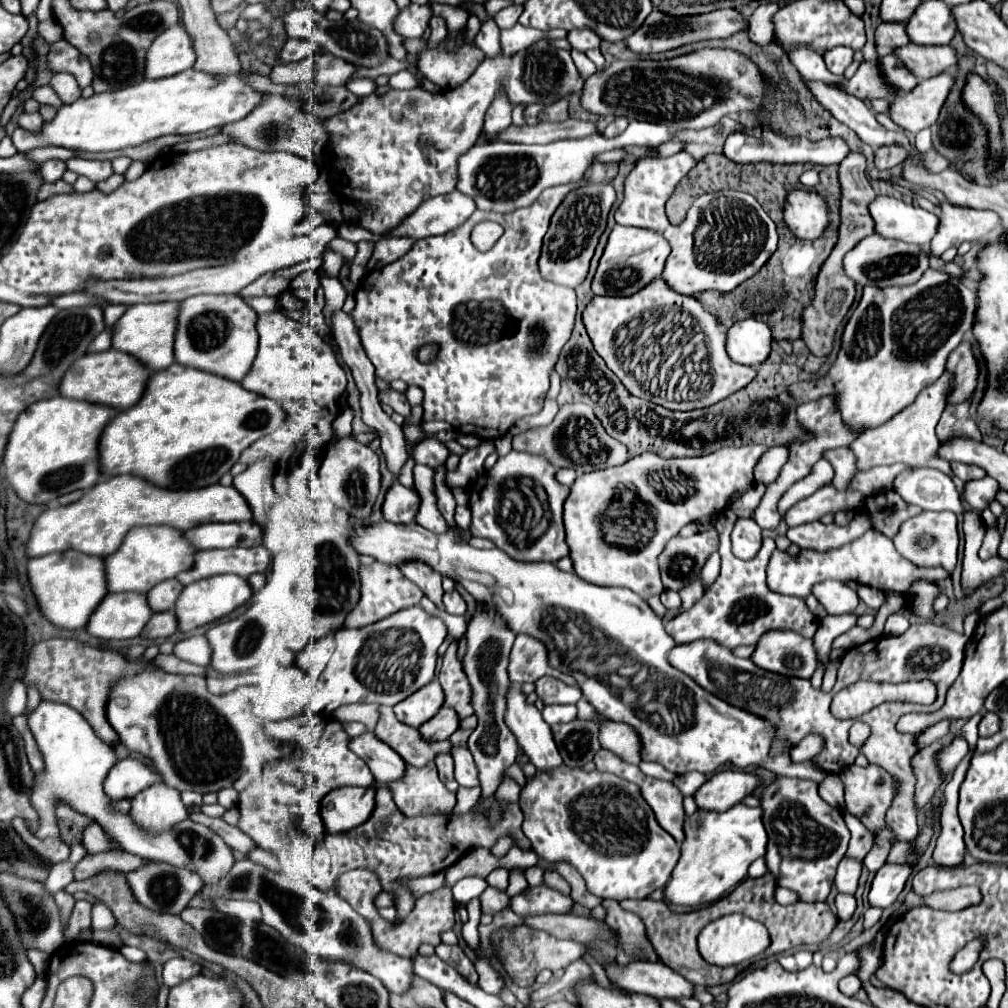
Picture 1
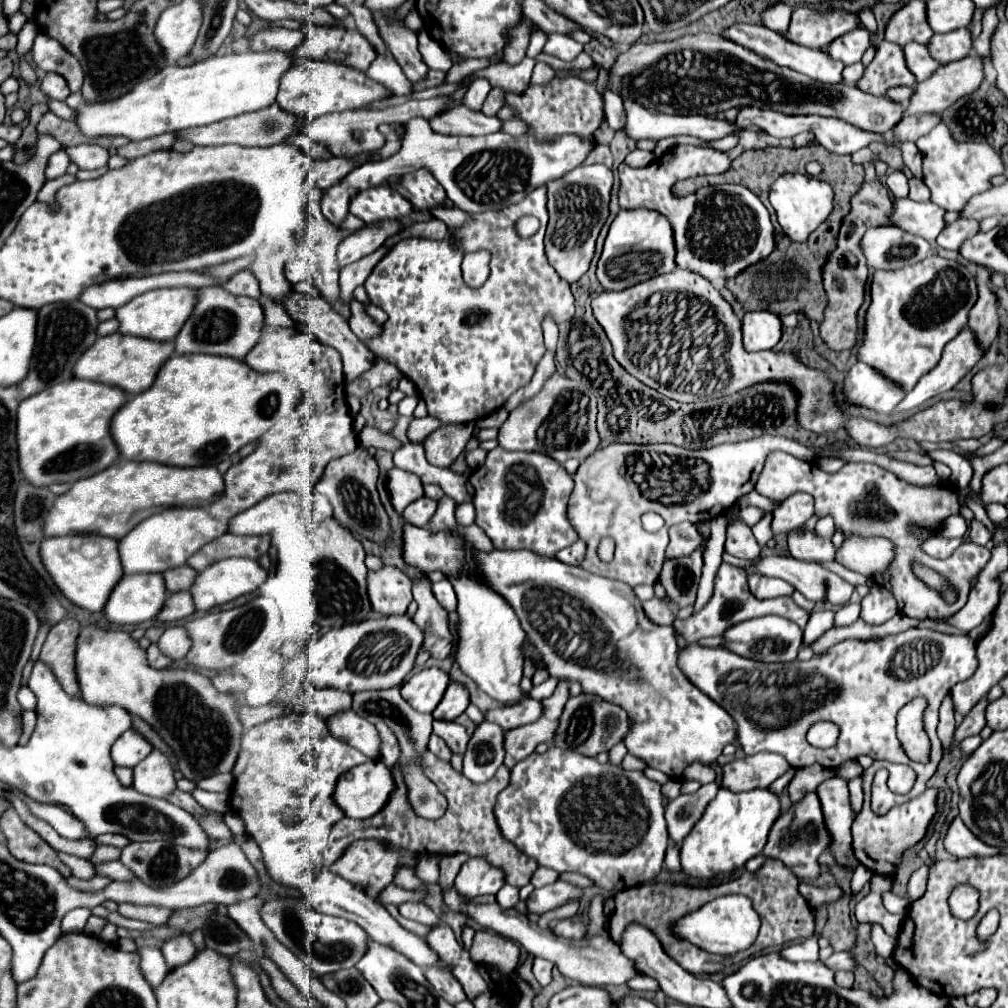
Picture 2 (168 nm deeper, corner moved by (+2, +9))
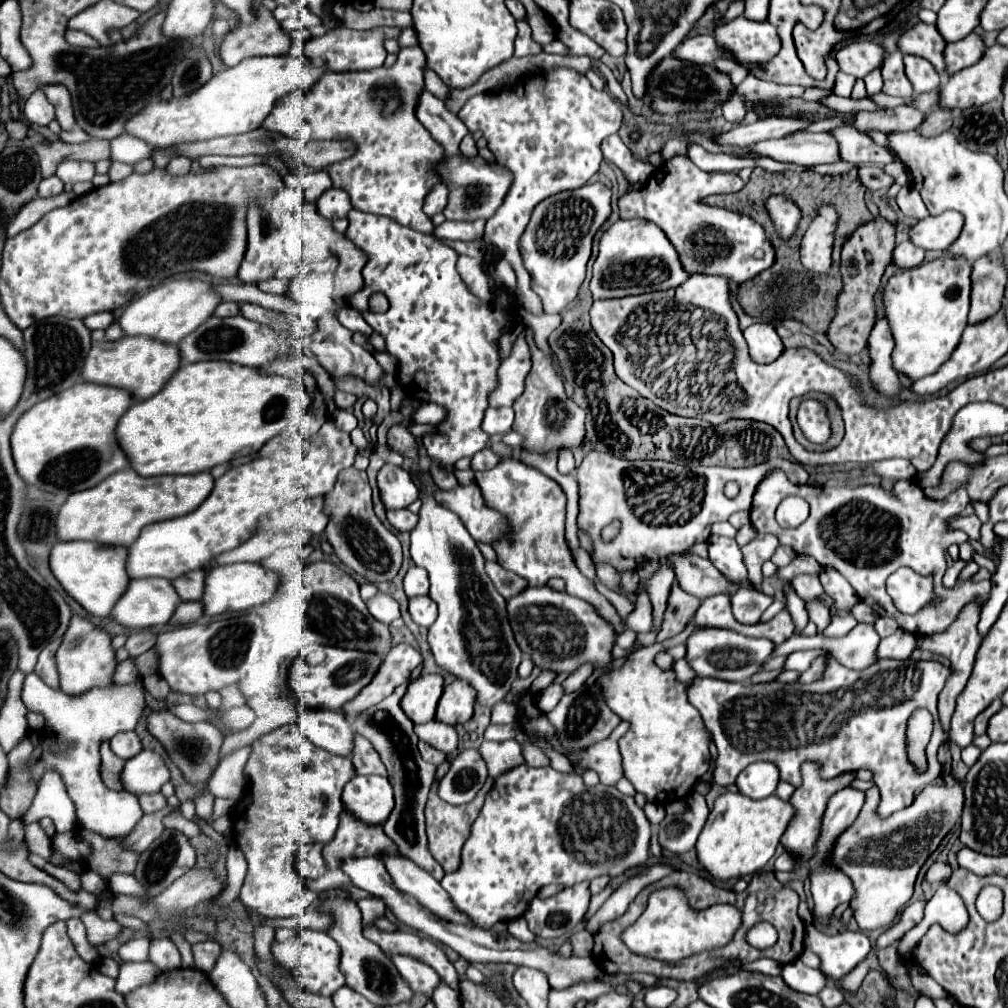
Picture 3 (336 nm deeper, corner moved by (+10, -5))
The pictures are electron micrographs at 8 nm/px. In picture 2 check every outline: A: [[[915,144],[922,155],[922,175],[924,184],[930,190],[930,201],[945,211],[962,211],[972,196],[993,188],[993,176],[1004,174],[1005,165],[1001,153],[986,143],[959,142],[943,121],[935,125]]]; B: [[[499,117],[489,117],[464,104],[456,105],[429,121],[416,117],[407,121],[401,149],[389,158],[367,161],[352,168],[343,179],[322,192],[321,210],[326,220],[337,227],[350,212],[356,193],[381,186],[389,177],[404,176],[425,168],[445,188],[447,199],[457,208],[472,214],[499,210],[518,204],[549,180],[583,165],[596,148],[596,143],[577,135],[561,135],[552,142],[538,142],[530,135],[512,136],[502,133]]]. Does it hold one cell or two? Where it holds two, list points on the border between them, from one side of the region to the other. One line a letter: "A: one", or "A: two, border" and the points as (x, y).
A: one
B: two, border (429, 121), (430, 127), (440, 134), (479, 135), (499, 131)

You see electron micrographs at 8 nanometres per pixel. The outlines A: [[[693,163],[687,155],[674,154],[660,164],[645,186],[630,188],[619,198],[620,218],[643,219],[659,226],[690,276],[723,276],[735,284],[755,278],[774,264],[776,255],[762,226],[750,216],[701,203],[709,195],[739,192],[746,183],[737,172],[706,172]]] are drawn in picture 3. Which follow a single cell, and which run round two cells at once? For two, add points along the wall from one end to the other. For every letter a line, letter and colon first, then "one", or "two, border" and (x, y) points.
A: one

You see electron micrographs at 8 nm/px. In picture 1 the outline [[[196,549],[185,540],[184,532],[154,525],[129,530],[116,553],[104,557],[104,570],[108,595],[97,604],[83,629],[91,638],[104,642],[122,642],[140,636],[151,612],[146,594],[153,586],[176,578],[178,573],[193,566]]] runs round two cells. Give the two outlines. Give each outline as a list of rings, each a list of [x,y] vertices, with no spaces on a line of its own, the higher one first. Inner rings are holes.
[[[154,525],[129,530],[116,553],[104,557],[104,570],[108,593],[133,592],[146,595],[153,586],[176,578],[178,573],[193,566],[196,549],[185,540],[184,532]]]
[[[123,592],[108,593],[83,629],[91,638],[104,642],[122,642],[140,636],[151,612],[146,595],[141,593]]]

